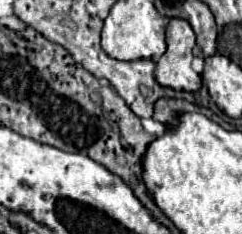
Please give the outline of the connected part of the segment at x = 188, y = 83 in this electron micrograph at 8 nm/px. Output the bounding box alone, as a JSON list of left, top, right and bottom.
[156,18,202,92]

